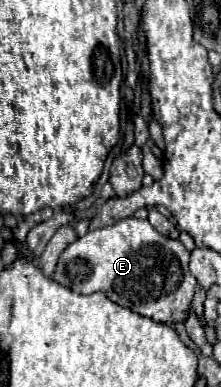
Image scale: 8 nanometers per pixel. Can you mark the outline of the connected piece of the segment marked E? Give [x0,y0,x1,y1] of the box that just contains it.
[52,217,198,323]

